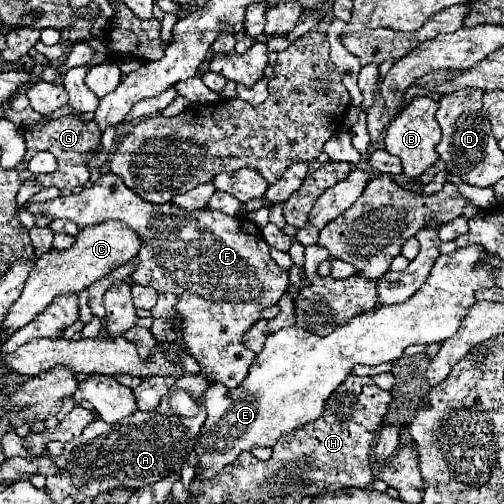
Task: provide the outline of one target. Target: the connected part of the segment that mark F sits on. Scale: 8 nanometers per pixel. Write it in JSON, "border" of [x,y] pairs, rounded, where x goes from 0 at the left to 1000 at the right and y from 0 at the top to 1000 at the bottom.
{"border":[[[214,341],[198,345],[198,353],[187,361],[183,373],[163,377],[151,389],[119,389],[111,397],[60,405],[56,417],[63,425],[83,421],[103,433],[131,433],[155,444],[155,452],[171,452],[183,444],[198,444],[206,437],[242,437],[254,444],[266,460],[282,468],[290,480],[282,496],[274,500],[270,516],[274,528],[258,556],[282,567],[302,567],[313,579],[345,579],[353,587],[353,619],[365,631],[365,679],[377,694],[377,702],[393,714],[401,742],[421,742],[425,758],[437,758],[452,770],[468,770],[484,746],[492,742],[492,730],[504,714],[504,698],[484,687],[484,663],[520,631],[520,615],[532,607],[552,603],[556,587],[567,579],[575,556],[571,540],[560,536],[532,500],[528,480],[516,472],[516,456],[504,440],[476,429],[448,429],[433,417],[389,417],[369,421],[353,413],[349,405],[298,405],[286,401],[274,385],[266,385],[258,373],[246,369],[242,353]]]}

